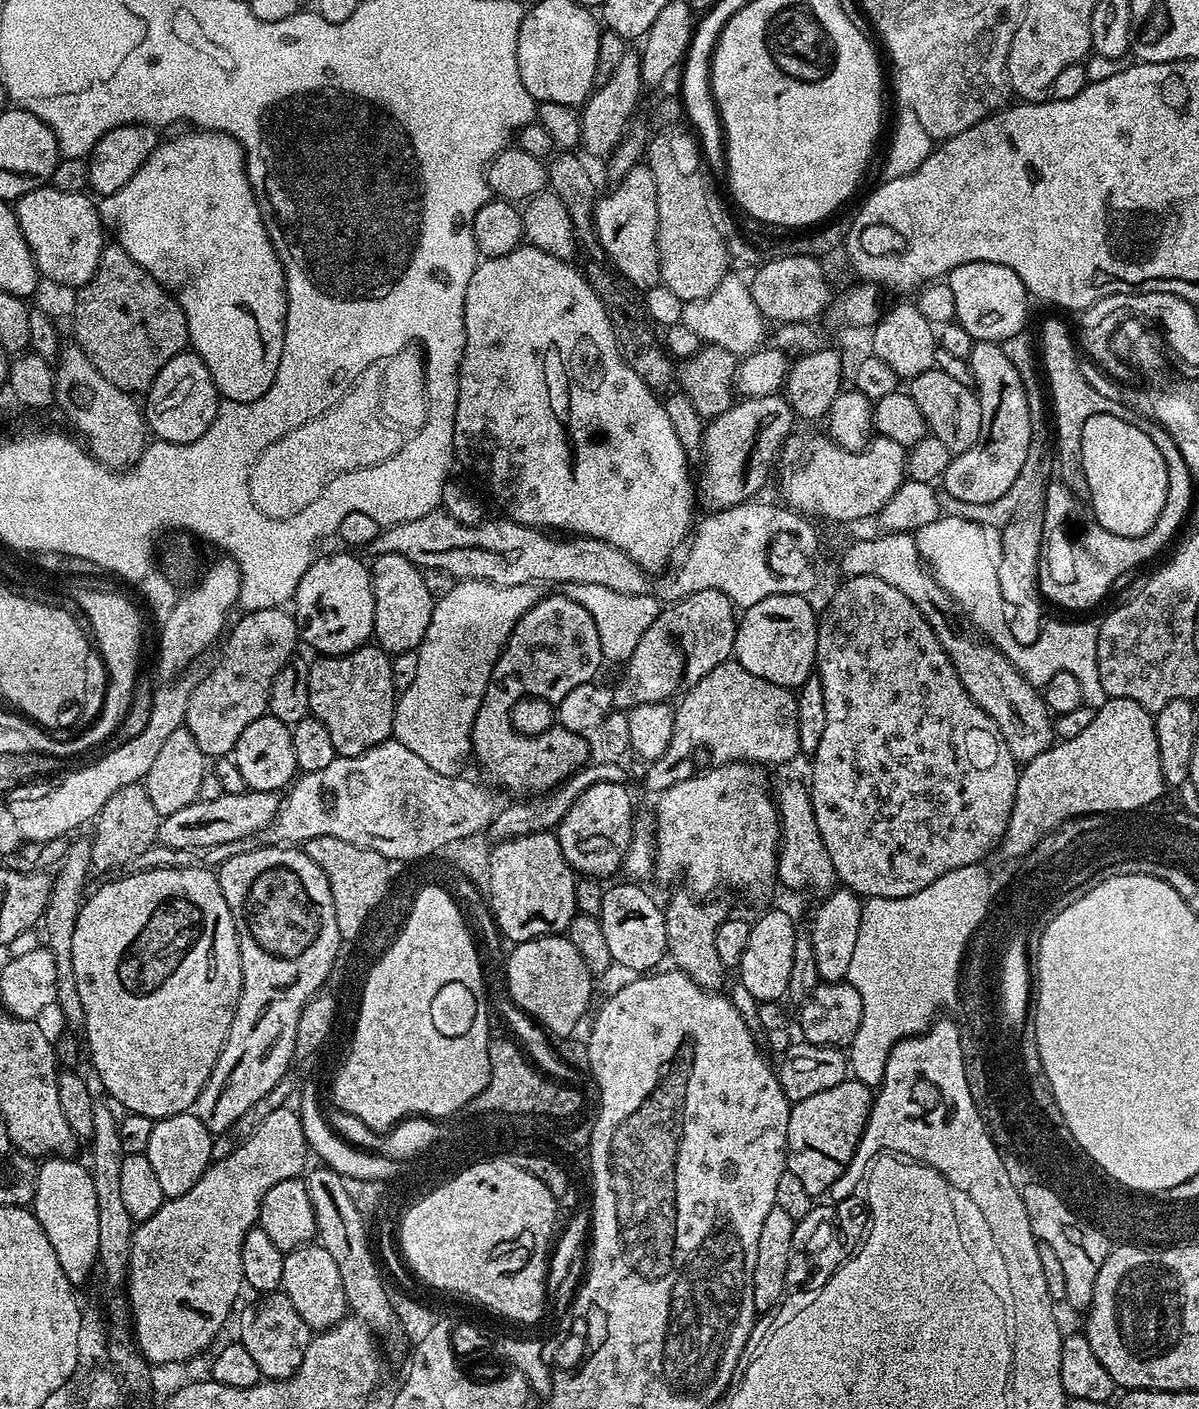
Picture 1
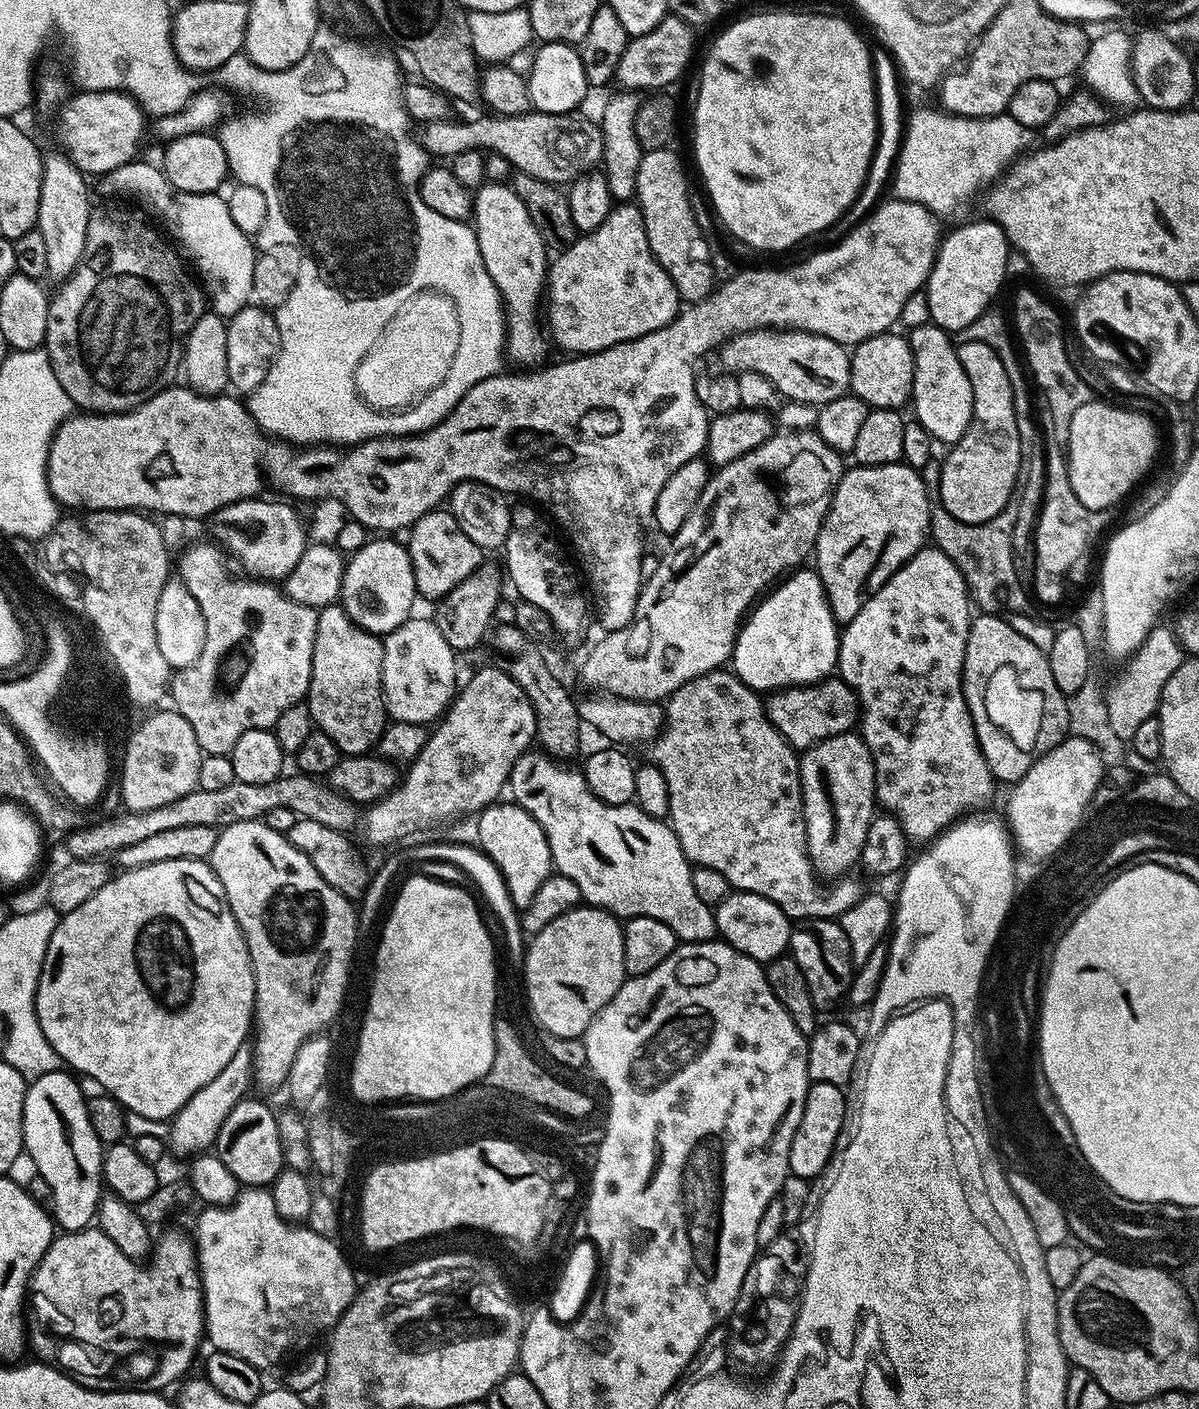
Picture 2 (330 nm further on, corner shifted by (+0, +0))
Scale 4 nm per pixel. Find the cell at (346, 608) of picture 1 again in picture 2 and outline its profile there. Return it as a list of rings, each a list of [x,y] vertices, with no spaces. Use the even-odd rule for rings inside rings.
[[[372,538],[362,550],[347,557],[340,599],[344,612],[359,628],[373,634],[387,634],[402,626],[413,615],[412,603],[418,600],[414,570],[408,549],[396,538]]]

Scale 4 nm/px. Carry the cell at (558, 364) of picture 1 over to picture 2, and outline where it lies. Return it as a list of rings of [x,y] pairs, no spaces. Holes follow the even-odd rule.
[[[484,182],[475,189],[471,219],[476,220],[474,231],[482,262],[498,290],[500,303],[504,305],[507,359],[512,359],[516,366],[539,365],[544,340],[540,337],[541,321],[540,324],[536,321],[536,303],[539,300],[541,303],[546,288],[546,269],[550,264],[544,239],[538,234],[534,222],[530,222],[522,198],[518,198],[518,194],[504,182]]]

